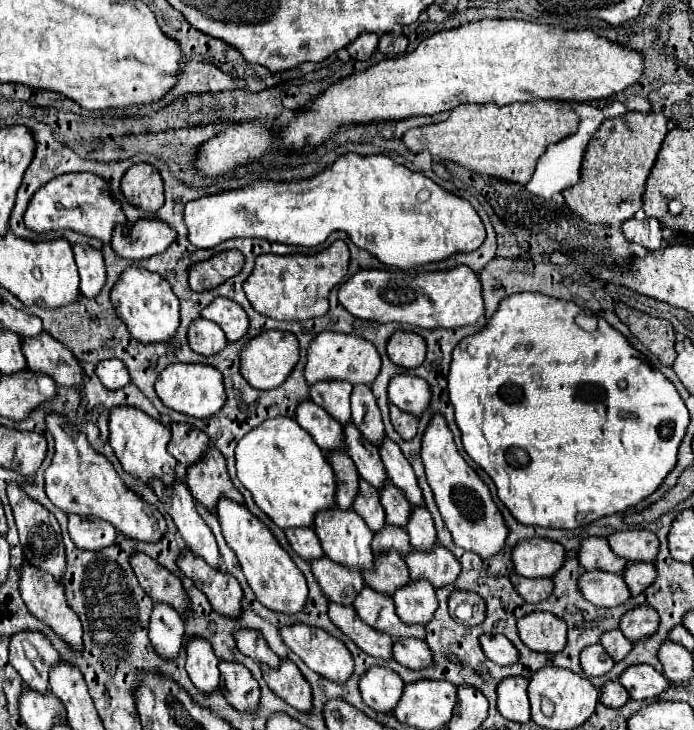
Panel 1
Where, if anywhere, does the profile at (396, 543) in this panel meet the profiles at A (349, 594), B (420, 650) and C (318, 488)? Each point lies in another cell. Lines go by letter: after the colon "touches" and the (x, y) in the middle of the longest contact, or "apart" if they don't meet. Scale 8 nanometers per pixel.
A: apart
B: apart
C: apart

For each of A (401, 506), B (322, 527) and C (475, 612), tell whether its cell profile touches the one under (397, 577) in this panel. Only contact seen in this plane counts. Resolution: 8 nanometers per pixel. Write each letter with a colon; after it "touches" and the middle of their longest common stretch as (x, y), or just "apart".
A: apart
B: touches (372, 565)
C: apart

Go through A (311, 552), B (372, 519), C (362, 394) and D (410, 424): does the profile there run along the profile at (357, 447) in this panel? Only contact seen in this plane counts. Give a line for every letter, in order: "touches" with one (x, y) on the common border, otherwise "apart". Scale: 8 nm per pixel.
A: apart
B: touches (370, 484)
C: touches (362, 434)
D: apart

